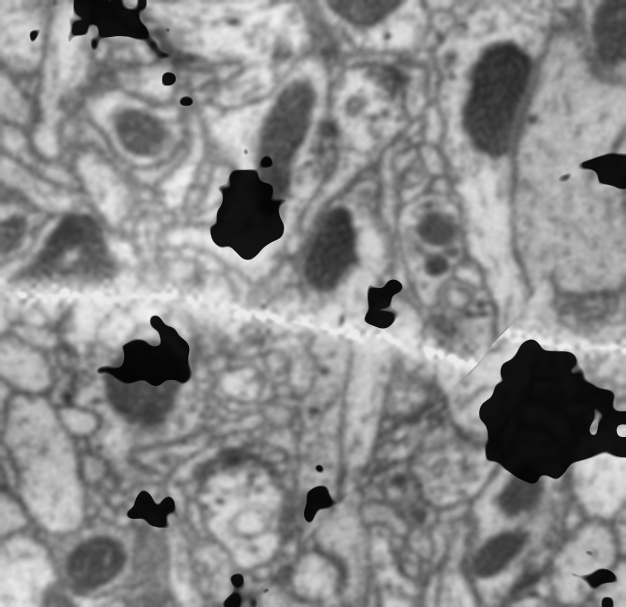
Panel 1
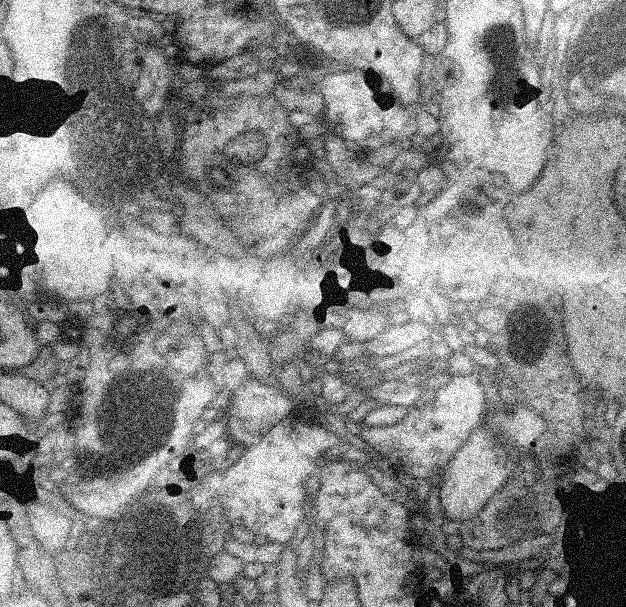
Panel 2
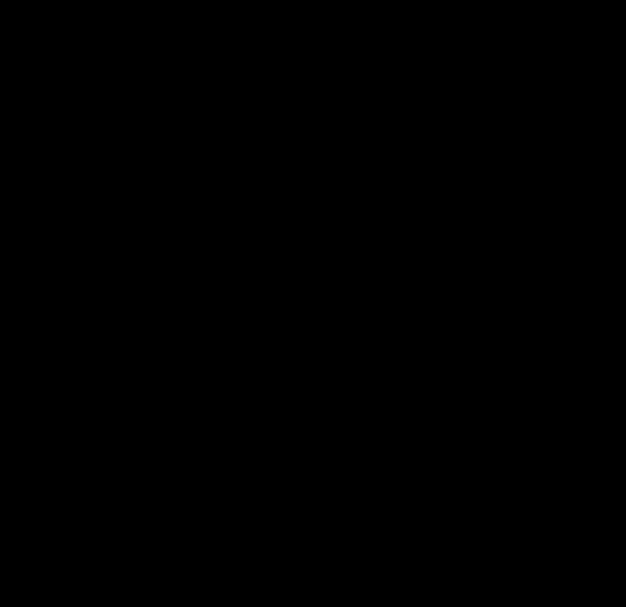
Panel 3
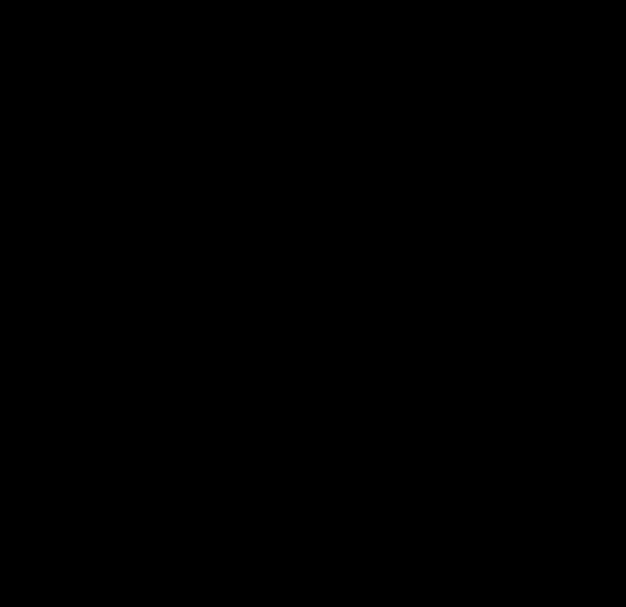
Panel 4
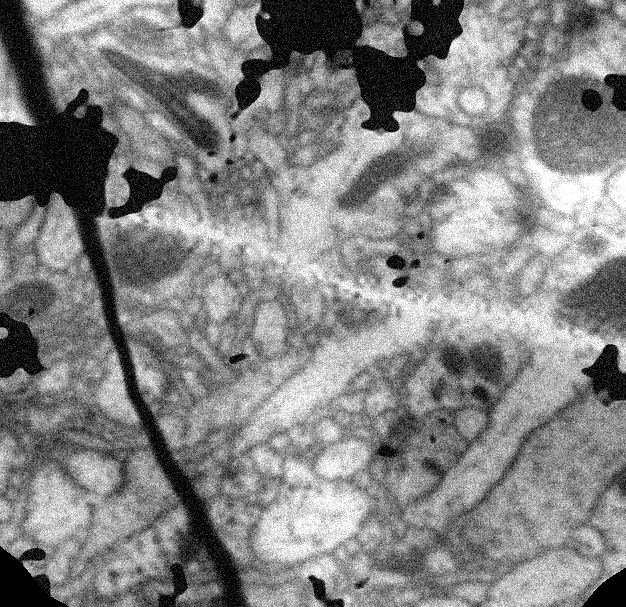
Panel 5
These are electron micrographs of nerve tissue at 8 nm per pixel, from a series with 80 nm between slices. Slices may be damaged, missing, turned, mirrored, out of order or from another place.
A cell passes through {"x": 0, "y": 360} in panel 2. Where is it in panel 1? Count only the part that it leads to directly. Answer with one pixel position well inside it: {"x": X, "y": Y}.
{"x": 30, "y": 371}

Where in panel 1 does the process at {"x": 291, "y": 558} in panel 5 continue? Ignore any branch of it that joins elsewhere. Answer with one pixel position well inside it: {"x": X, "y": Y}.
{"x": 487, "y": 64}

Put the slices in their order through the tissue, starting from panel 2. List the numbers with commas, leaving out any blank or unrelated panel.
2, 5, 1

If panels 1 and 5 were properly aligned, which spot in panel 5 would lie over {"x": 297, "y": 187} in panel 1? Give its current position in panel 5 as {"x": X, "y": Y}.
{"x": 367, "y": 213}

